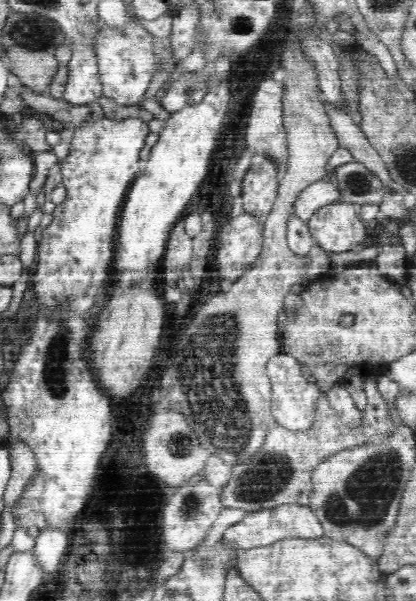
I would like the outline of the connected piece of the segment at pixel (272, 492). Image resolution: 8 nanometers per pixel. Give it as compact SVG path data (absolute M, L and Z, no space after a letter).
M367 379L362 388L367 397L368 408L361 412L358 425L346 425L338 410L330 405L325 393L321 393L315 401L315 418L308 429L290 429L272 421L268 425L262 447L256 453L236 460L231 467L230 480L219 492L220 504L249 513L278 504L308 506L308 495L311 492L310 474L314 466L327 456L346 448L353 448L363 442L380 442L387 429L391 428L391 421L387 419L387 408L384 408L376 382Z

